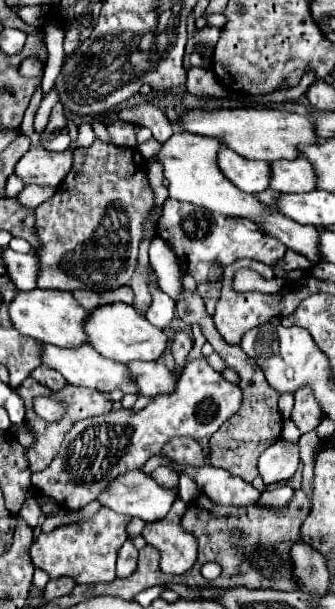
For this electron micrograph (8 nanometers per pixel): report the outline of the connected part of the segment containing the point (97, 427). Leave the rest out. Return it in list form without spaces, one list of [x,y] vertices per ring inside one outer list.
[[[205,358],[193,360],[185,366],[183,374],[179,376],[175,392],[173,394],[161,394],[161,396],[153,398],[149,402],[149,406],[145,406],[143,410],[135,412],[131,408],[117,408],[117,410],[111,410],[103,416],[85,418],[85,420],[75,422],[71,426],[71,430],[65,434],[61,450],[57,452],[57,458],[53,458],[51,464],[45,470],[35,472],[31,476],[33,488],[39,496],[43,494],[45,498],[53,498],[55,502],[59,502],[67,510],[81,510],[83,506],[87,506],[91,500],[95,500],[99,496],[101,488],[105,488],[105,484],[109,484],[109,480],[113,480],[113,476],[119,476],[121,472],[141,470],[145,466],[145,462],[153,454],[159,454],[163,444],[167,444],[171,438],[189,436],[189,438],[201,440],[201,438],[215,434],[217,428],[239,410],[239,406],[241,406],[239,386],[223,380],[221,374],[215,372],[205,362]]]

